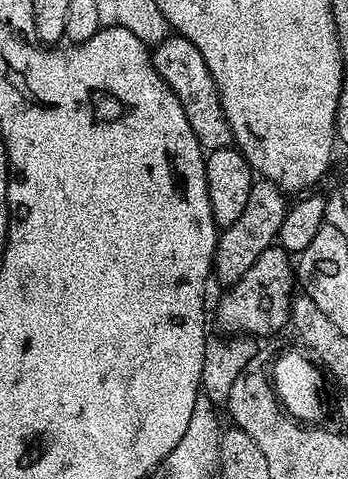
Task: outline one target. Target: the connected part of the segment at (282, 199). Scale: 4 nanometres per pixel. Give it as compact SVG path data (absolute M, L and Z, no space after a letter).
M266 181L252 182L249 189L249 198L241 217L233 221L233 225L222 228L219 231L219 240L215 246L215 258L213 260L214 282L222 285L234 284L243 276L243 271L249 270L253 261L265 253L276 242L281 221L285 221L289 199L284 192L280 191L276 183Z

